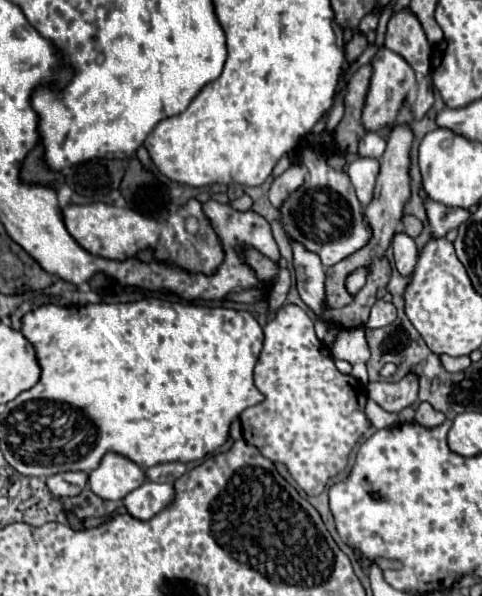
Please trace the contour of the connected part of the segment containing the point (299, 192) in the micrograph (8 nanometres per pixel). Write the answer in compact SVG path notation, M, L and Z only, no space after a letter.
M312 147L302 149L302 163L308 167L308 177L280 207L280 223L288 237L298 239L310 251L318 253L324 267L332 267L342 259L360 251L370 241L370 225L364 221L364 207L360 205L354 185L344 171L332 169L320 151Z

